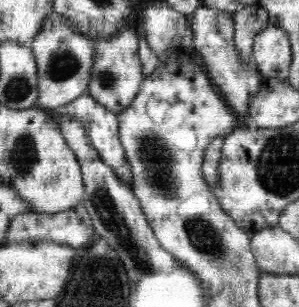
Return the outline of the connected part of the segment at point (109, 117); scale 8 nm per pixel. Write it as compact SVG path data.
M88 94L79 96L72 100L71 103L56 107L51 111L56 119L58 119L60 115L68 114L76 117L76 121L80 121L82 128L86 129L86 134L90 137L90 142L100 155L100 159L116 171L116 175L118 175L120 181L124 181L124 184L132 183L132 169L130 168L130 163L127 161L126 151L119 137L118 126L120 126L120 115L108 110L104 105L101 105L94 97Z

